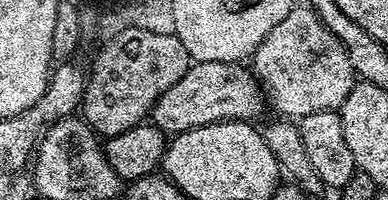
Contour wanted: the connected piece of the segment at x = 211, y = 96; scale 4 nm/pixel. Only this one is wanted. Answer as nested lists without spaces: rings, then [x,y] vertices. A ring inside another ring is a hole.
[[[197,62],[189,65],[186,76],[182,76],[182,80],[178,80],[178,84],[174,84],[166,92],[162,92],[162,96],[158,96],[158,100],[152,105],[150,122],[151,125],[158,127],[165,136],[175,136],[215,122],[252,120],[260,110],[260,94],[262,98],[262,87],[247,65],[234,62]]]

